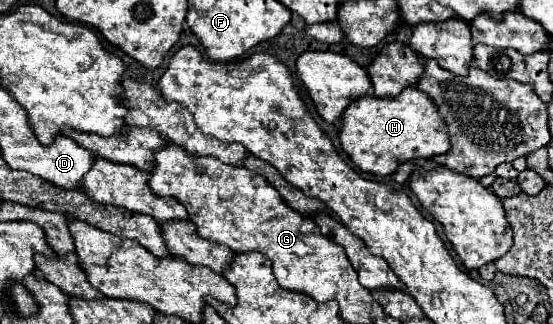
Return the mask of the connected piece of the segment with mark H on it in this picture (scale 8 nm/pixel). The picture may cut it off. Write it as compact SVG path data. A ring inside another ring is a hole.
M406 87L396 97L372 97L364 95L350 103L340 117L342 129L338 133L344 153L366 173L392 175L400 163L410 159L428 159L450 151L446 123L438 115L432 99L414 89Z

